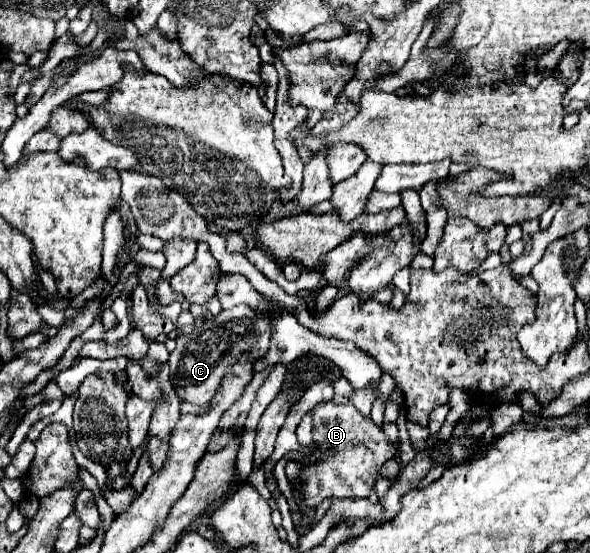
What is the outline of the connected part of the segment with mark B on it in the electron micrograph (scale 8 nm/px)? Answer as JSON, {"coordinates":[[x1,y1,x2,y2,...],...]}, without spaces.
{"coordinates":[[319,402,311,412,313,416,313,444,317,450,321,450,321,456,311,462,307,468,303,468,297,476,297,490,303,496,303,502,309,508,317,508,321,500,337,496,337,498,367,498,375,490,375,476,383,462,395,456,397,446,383,434,383,430,367,416,361,416,361,412,349,402,349,404,335,404,335,402]]}

